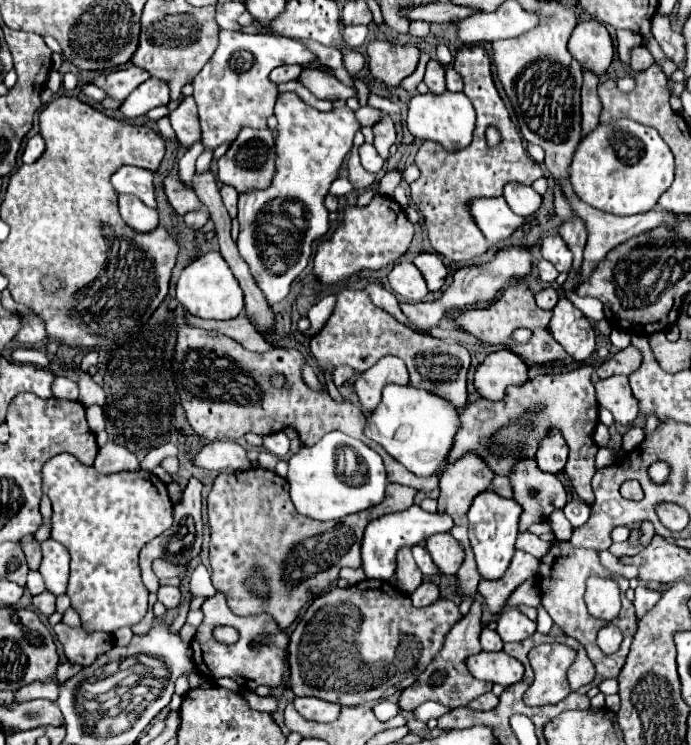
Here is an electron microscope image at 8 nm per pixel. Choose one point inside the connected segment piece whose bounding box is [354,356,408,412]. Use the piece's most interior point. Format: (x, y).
(390, 370)

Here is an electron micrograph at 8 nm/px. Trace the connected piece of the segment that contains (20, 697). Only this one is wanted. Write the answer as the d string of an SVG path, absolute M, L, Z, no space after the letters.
M48 680L48 682L32 682L32 684L28 684L28 686L24 686L24 688L20 688L16 692L14 702L28 702L28 700L36 700L36 698L48 698L48 700L56 702L58 688L60 686L56 682L52 682L52 680Z

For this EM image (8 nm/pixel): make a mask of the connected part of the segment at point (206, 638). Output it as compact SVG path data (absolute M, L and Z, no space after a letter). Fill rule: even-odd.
M216 592L214 596L206 598L200 610L204 614L204 620L196 630L198 646L196 646L196 636L194 636L192 650L194 650L194 664L206 678L212 676L214 680L218 680L218 678L228 676L228 678L234 678L240 684L240 688L244 688L244 690L254 690L260 684L264 684L272 690L284 688L284 684L286 684L284 672L286 672L290 636L286 630L282 630L274 622L274 618L270 614L240 618L234 612L230 612L226 598L224 598L224 592ZM222 624L234 626L240 632L240 640L236 644L226 646L226 644L220 644L212 638L214 626L222 626Z

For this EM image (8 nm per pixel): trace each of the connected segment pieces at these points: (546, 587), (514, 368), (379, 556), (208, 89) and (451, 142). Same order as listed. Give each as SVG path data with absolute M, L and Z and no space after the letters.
M556 542L552 544L552 548L548 550L548 554L540 560L540 572L538 572L538 586L540 586L540 596L542 596L542 606L546 608L546 612L550 614L550 618L554 620L554 624L564 632L564 634L570 634L572 638L576 638L580 644L584 644L586 652L588 652L588 658L592 660L594 668L596 668L596 676L590 684L582 686L578 692L580 694L586 694L590 688L598 686L604 678L616 678L620 668L624 666L624 658L628 654L628 648L632 644L632 634L636 632L638 628L638 622L634 618L634 606L632 602L626 598L626 590L628 590L628 580L624 580L622 576L616 576L614 578L618 580L620 584L620 590L622 590L622 610L620 610L620 616L612 620L614 626L618 626L624 634L624 640L622 640L622 648L616 652L616 654L604 654L598 644L596 644L596 634L598 630L604 626L602 620L598 618L592 618L586 610L586 604L584 604L584 592L586 592L586 580L596 574L596 576L610 576L598 562L598 552L596 550L586 550L586 548L572 548L568 542Z
M498 350L488 354L474 374L474 386L478 394L488 400L502 400L508 386L518 386L526 380L528 366L512 350Z
M410 506L408 510L402 512L394 512L388 516L382 516L378 520L372 520L366 526L364 532L364 540L362 540L362 570L366 572L368 578L376 578L376 580L390 580L396 568L396 552L404 546L414 546L424 542L426 538L430 538L432 534L438 532L448 532L452 528L452 520L450 516L440 516L440 514L430 514L426 510L422 510L420 506Z
M222 30L214 56L192 80L204 150L212 152L222 144L232 142L244 126L266 128L266 120L274 114L274 104L278 100L278 84L268 78L272 68L282 64L300 64L306 68L314 60L316 56L306 46L290 38Z
M444 92L444 94L416 94L408 104L406 126L410 134L418 140L432 140L442 144L448 152L462 150L472 140L476 114L472 102L466 98L464 92Z

